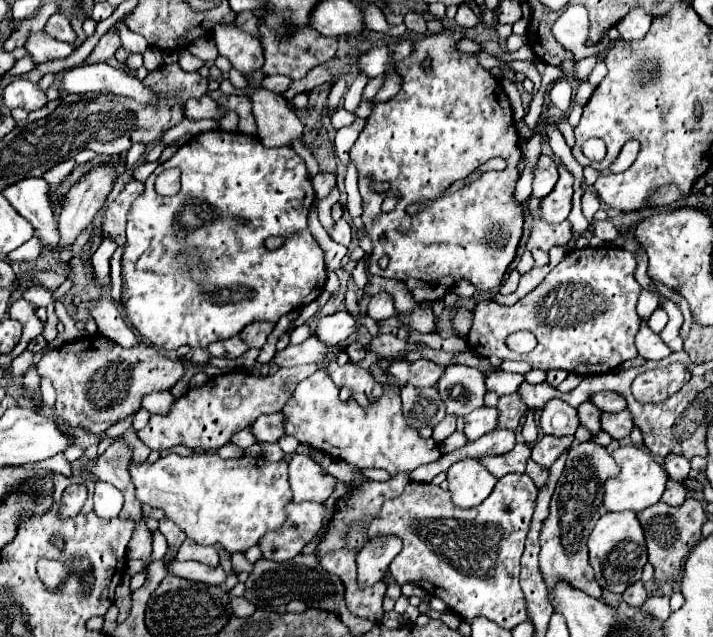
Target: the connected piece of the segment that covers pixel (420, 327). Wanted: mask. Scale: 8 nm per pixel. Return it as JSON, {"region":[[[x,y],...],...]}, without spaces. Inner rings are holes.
{"region":[[[432,308],[427,310],[415,309],[408,317],[402,319],[404,323],[408,323],[412,329],[420,331],[420,333],[432,333],[434,329],[434,315]]]}

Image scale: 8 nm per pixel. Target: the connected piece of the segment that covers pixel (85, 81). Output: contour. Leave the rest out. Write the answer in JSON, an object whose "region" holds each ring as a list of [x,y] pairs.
{"region":[[[106,63],[78,65],[56,75],[66,93],[118,93],[128,95],[138,103],[150,103],[154,99],[152,91],[140,79]]]}

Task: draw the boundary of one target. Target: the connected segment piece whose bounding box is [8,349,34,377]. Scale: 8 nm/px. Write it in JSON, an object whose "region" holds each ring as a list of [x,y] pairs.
{"region":[[[24,351],[24,353],[20,353],[14,361],[12,361],[12,365],[10,365],[10,375],[12,377],[22,377],[28,369],[30,369],[30,365],[32,365],[32,357],[34,357],[34,353],[32,351]]]}

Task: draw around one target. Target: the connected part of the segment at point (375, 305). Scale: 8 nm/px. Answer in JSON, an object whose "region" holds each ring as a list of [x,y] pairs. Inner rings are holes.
{"region":[[[380,291],[380,293],[376,293],[376,295],[370,299],[366,311],[368,311],[368,315],[370,315],[374,321],[392,317],[392,315],[396,315],[396,309],[394,309],[394,297],[388,295],[386,291]]]}

